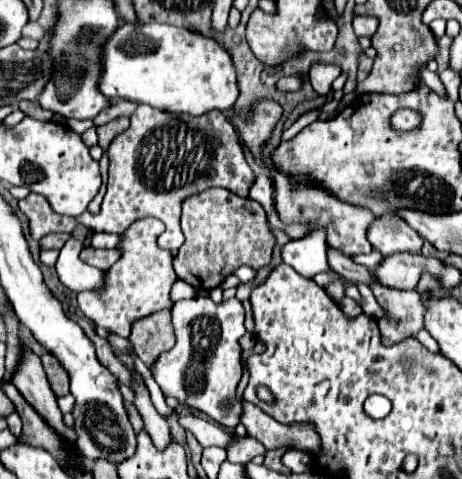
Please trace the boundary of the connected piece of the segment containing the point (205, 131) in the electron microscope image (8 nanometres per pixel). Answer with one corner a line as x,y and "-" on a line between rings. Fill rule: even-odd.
139,105
131,115
131,127
117,135
109,145
109,161
109,187
101,211
95,215
85,211
79,217
63,217
51,209
45,197
35,193
21,199
19,207
29,219
31,237
39,241
51,231
73,233
77,225
83,225
91,233
125,233
133,221
155,217
167,227
157,239
159,247
175,253
185,241
179,219
181,205
187,197
213,187
223,187
239,197
249,197
249,189
255,183
255,173
245,159
233,123
217,109
193,117

